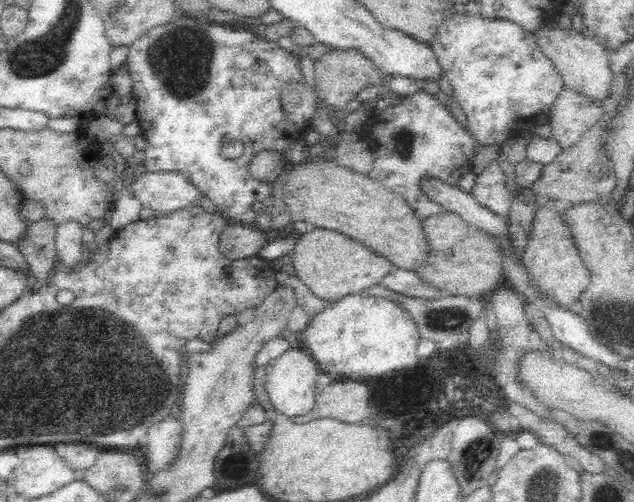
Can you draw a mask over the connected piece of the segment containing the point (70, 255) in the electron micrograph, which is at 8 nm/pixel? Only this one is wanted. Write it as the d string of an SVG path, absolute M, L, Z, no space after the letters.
M68 218L58 220L54 224L54 241L59 259L59 266L72 268L81 262L83 255L80 253L83 244L83 224Z

